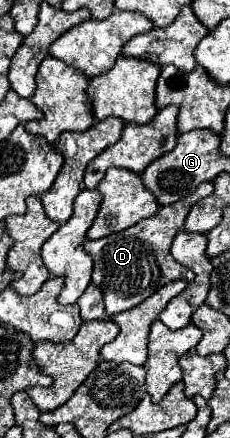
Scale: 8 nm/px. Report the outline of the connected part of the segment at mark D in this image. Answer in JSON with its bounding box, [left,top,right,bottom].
[83,183,213,317]

